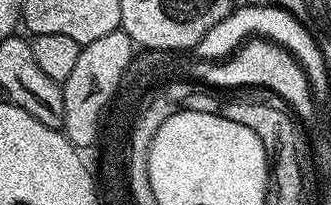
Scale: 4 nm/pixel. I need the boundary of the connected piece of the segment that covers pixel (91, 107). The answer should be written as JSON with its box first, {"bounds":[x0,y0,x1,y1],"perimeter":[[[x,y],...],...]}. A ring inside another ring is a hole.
{"bounds":[62,28,133,148],"perimeter":[[[123,28],[106,32],[106,36],[80,47],[78,61],[74,64],[70,76],[66,76],[62,84],[64,94],[62,132],[73,146],[85,148],[84,146],[92,146],[97,141],[102,119],[133,57],[132,37]]]}

